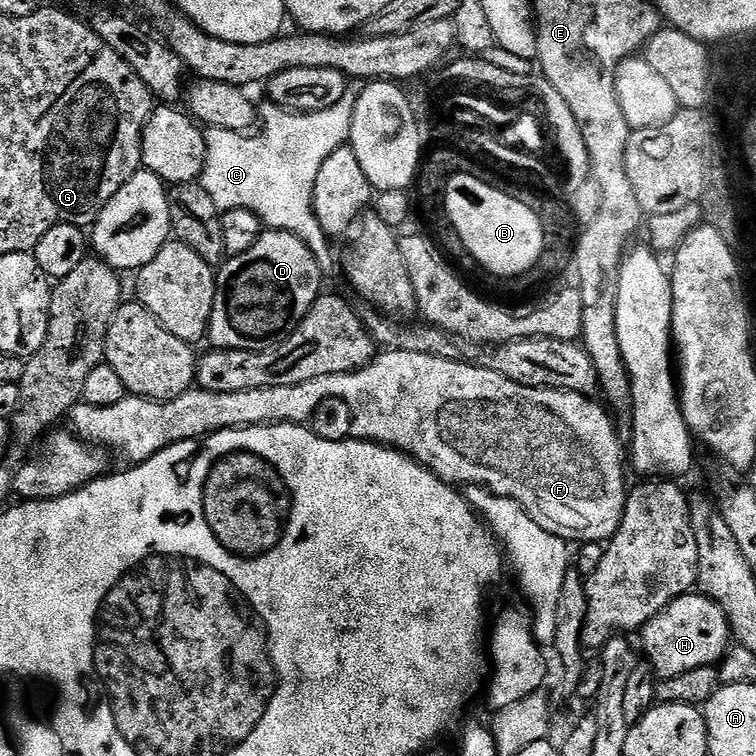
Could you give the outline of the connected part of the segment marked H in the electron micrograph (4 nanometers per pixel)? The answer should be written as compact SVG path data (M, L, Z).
M693 590L686 596L679 596L657 616L650 618L638 639L644 643L644 652L649 656L647 659L652 671L660 680L665 680L674 678L674 674L686 674L686 670L698 670L698 666L711 668L719 665L728 653L732 631L722 606L709 596Z

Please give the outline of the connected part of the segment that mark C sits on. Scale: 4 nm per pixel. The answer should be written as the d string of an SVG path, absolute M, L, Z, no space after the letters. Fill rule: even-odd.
M349 83L346 94L330 110L289 112L275 106L261 107L259 128L255 134L210 128L204 132L206 162L198 183L214 198L221 213L250 210L260 223L278 232L294 234L314 254L321 277L341 275L341 261L332 253L329 233L318 222L314 201L318 170L324 168L330 154L341 151L350 141L354 106L361 85Z

